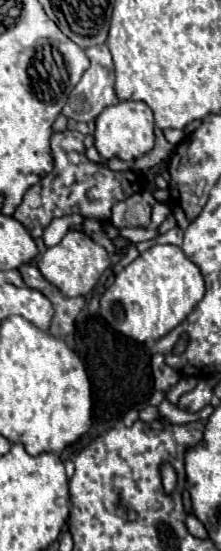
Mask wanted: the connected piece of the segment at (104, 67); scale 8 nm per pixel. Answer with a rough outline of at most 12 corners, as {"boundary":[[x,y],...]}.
{"boundary":[[88,47],[90,67],[62,113],[94,121],[118,103],[108,47]]}

